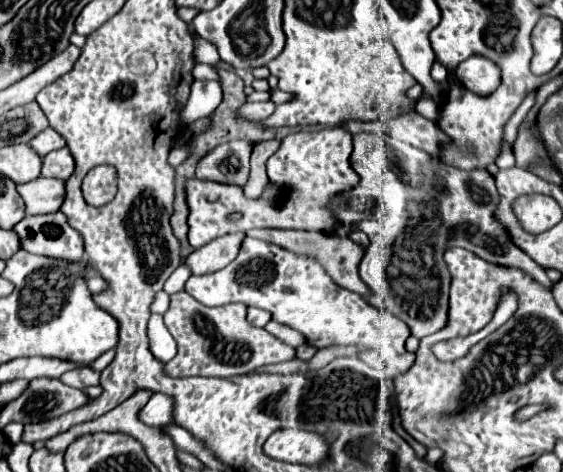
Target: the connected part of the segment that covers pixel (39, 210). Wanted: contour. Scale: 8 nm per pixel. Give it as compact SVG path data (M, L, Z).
M36 178L16 186L18 194L26 204L26 214L50 214L56 212L64 200L64 182L58 178Z

